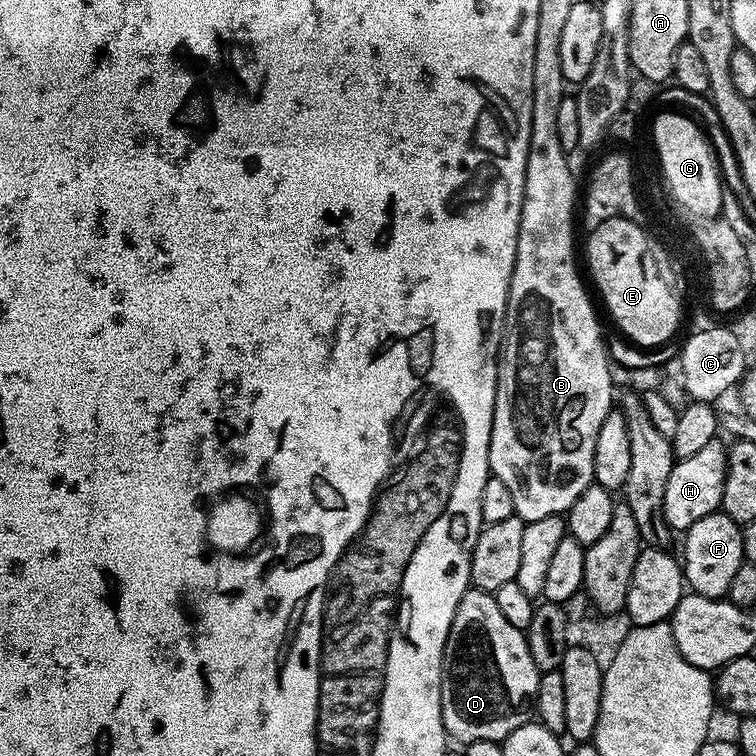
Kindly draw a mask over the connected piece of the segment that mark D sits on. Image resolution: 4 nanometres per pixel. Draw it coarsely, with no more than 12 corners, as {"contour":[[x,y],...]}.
{"contour":[[469,587],[444,647],[445,733],[503,742],[540,672],[493,593]]}

